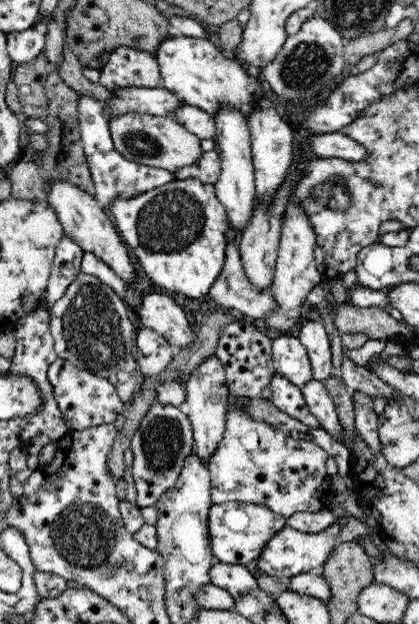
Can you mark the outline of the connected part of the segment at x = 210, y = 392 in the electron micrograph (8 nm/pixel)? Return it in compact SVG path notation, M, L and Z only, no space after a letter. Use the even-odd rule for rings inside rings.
M215 354L204 359L185 381L186 401L190 412L188 418L192 426L194 449L202 463L209 467L210 457L214 454L219 442L223 439L225 423L227 423L227 403L230 391L225 376L225 366Z

